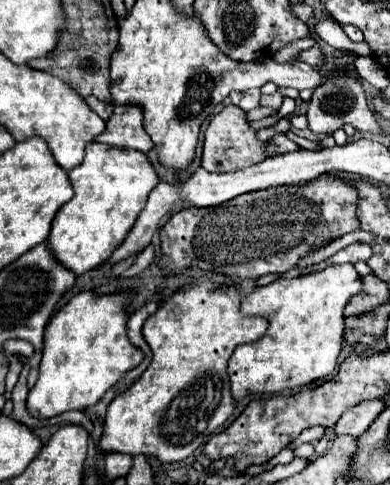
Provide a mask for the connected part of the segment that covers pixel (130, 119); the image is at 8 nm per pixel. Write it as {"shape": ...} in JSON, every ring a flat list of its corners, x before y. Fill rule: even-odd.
{"shape":[[114,105,112,117,106,121,106,131,96,137,96,141,102,141,112,147,124,147,124,149,136,149,142,153,148,153,154,143,150,135,142,127,144,111,138,105]]}

